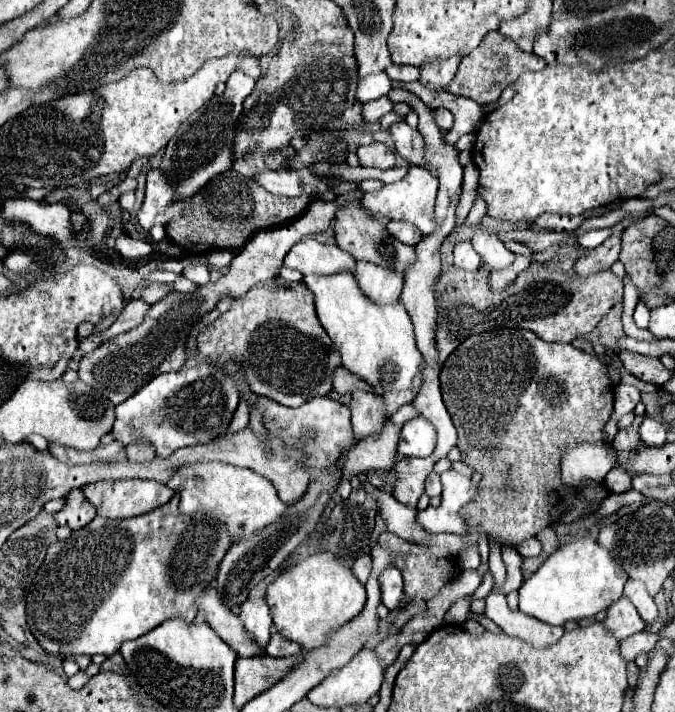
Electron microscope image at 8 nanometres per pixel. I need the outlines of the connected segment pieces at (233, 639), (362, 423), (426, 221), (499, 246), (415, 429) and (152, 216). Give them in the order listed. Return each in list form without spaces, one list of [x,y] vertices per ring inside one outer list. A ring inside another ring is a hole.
[[[215,582],[209,586],[209,592],[205,592],[199,600],[199,610],[205,610],[209,626],[239,654],[239,656],[261,656],[265,654],[265,648],[261,648],[249,632],[245,632],[239,616],[235,616],[231,610],[227,610],[221,600],[217,598]]]
[[[355,390],[349,408],[351,408],[353,432],[359,438],[367,438],[375,432],[381,432],[383,426],[387,424],[385,406],[381,402],[381,396],[377,396],[377,394]]]
[[[411,166],[403,180],[385,184],[381,190],[375,190],[375,192],[367,192],[363,196],[363,206],[369,208],[369,212],[377,218],[383,216],[389,220],[407,220],[407,222],[413,222],[423,234],[429,234],[435,228],[435,222],[433,222],[435,198],[437,198],[437,178],[425,172],[423,168]]]
[[[475,226],[471,236],[473,248],[481,254],[481,268],[485,270],[501,270],[513,262],[513,252],[509,252],[503,242],[497,238],[495,228],[489,226]]]
[[[417,416],[409,422],[405,422],[401,440],[399,440],[399,454],[401,456],[419,456],[425,458],[433,452],[437,442],[437,432],[429,420]]]
[[[149,170],[147,192],[145,192],[143,206],[137,212],[137,222],[143,230],[153,228],[155,224],[165,226],[169,220],[173,220],[173,216],[179,216],[185,210],[187,202],[189,200],[177,202],[173,198],[173,188],[165,180],[165,176],[161,176],[159,170]]]

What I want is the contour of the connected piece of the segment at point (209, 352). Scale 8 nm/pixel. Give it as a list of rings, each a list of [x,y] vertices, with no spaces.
[[[279,276],[253,286],[245,296],[237,298],[229,312],[221,314],[197,336],[197,346],[201,360],[237,358],[243,364],[251,390],[283,406],[301,406],[315,396],[327,396],[333,388],[333,372],[341,366],[341,356],[333,350],[329,334],[323,330],[315,314],[313,292],[303,282],[285,282]]]

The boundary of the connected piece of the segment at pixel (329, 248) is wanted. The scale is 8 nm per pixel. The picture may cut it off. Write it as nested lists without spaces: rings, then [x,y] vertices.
[[[305,238],[287,252],[285,266],[297,268],[303,276],[335,274],[345,270],[355,272],[355,258],[335,244],[321,244],[315,238]]]

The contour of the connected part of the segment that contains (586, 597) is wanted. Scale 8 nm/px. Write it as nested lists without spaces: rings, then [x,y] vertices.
[[[579,536],[561,544],[519,588],[519,610],[539,618],[551,626],[563,626],[567,620],[591,618],[607,610],[623,596],[623,586],[629,580],[625,568],[609,556],[597,540]]]

